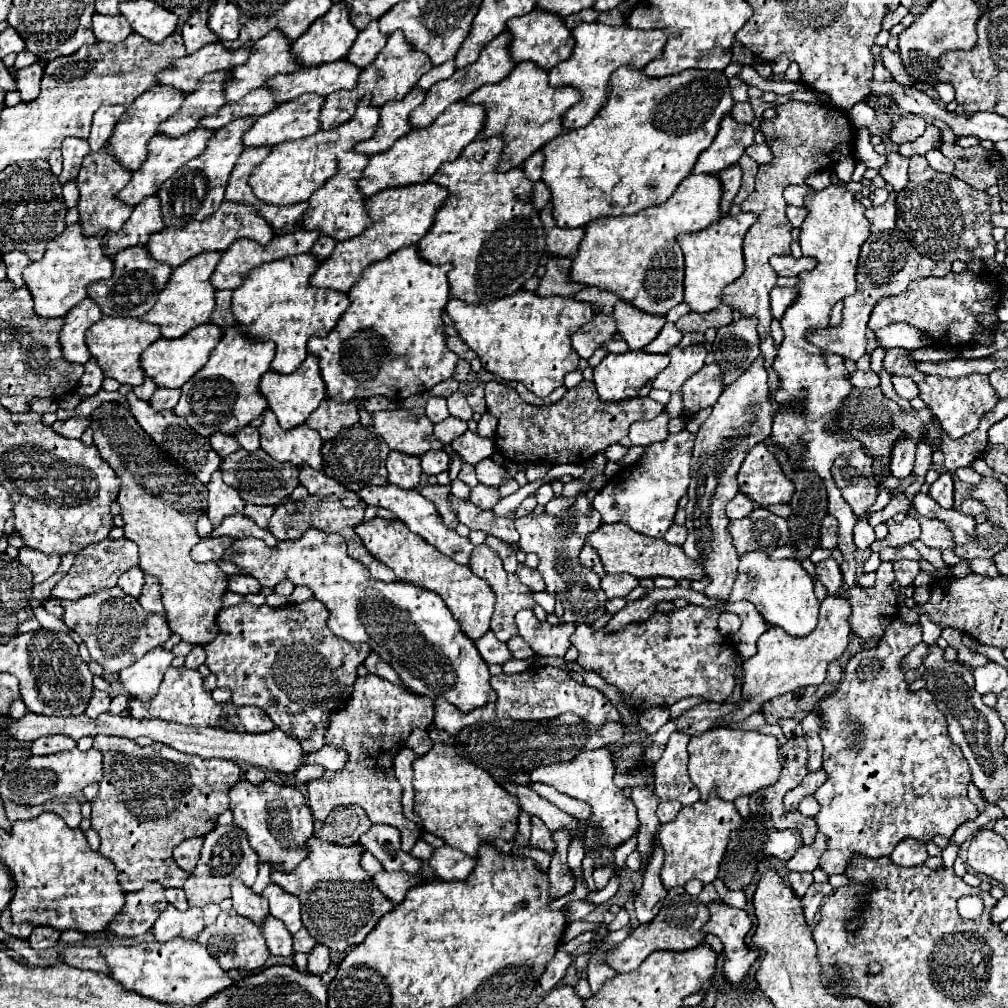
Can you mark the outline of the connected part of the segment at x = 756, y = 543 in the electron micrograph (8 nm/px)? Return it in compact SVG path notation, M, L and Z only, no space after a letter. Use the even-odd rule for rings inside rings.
M756 508L750 516L732 520L728 524L728 534L738 550L738 554L760 550L760 552L774 552L780 546L788 544L790 532L788 522L766 508Z

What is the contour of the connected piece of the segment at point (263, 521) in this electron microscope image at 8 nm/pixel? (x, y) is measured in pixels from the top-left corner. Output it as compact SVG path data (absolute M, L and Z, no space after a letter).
M246 502L246 506L244 506L244 514L246 516L250 516L260 528L268 528L266 524L268 524L268 518L272 516L272 506L256 506L256 504L250 504L250 502Z

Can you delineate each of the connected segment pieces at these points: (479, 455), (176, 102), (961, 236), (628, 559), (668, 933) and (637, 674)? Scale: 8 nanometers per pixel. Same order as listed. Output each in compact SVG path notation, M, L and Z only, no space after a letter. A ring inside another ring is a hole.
M466 430L462 436L458 436L452 444L450 444L460 456L464 462L468 464L476 464L480 462L482 458L488 458L492 456L494 452L494 440L492 438L482 438L470 430Z
M154 86L154 88L146 90L144 94L140 94L132 102L132 106L128 106L128 110L120 118L112 138L108 140L110 152L116 156L116 160L124 162L124 166L128 166L130 170L138 170L140 164L144 162L144 158L148 156L148 142L152 140L152 136L156 136L158 126L164 120L168 120L172 114L176 114L182 108L184 100L186 100L186 94L174 86Z
M924 156L910 158L910 182L896 196L898 222L896 226L906 234L916 250L928 258L942 260L962 260L970 262L974 258L983 261L988 272L1000 274L1002 265L995 260L996 242L992 238L990 216L1000 212L1000 202L986 192L968 186L952 174L936 172L928 166ZM912 170L916 170L912 174ZM946 224L946 226L944 226Z
M602 524L596 532L588 534L586 542L598 552L602 566L608 574L632 574L636 578L656 578L670 576L674 580L700 580L704 578L704 570L698 562L688 558L682 546L672 546L666 540L650 538L640 532L634 532L626 524Z
M672 888L668 890L668 896L660 908L660 912L656 914L656 918L648 924L640 924L624 942L620 942L616 948L606 950L604 960L610 968L614 968L616 972L632 972L636 970L644 958L652 952L658 950L668 950L674 952L690 950L698 944L702 944L704 934L702 934L702 926L708 922L708 908L698 902L694 896L690 896L684 888Z
M688 604L670 612L654 612L646 622L628 624L622 632L602 634L602 630L592 632L590 624L578 624L570 642L578 648L578 664L584 670L598 672L608 684L614 684L620 692L624 692L636 710L644 710L650 706L672 706L674 702L700 696L712 702L726 702L736 686L742 686L742 676L736 676L736 670L742 670L744 658L736 652L732 640L720 634L718 630L718 610L708 610L696 604Z

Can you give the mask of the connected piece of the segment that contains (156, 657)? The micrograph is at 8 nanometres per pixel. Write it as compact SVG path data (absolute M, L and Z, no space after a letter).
M154 648L142 660L124 668L118 676L124 694L140 702L150 702L158 694L158 686L172 660L172 652L164 648Z

